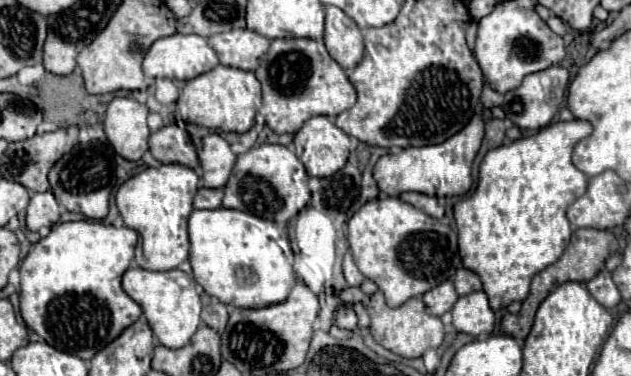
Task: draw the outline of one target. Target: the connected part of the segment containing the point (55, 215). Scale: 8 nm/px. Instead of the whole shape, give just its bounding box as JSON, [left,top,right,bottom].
[27,191,61,231]

